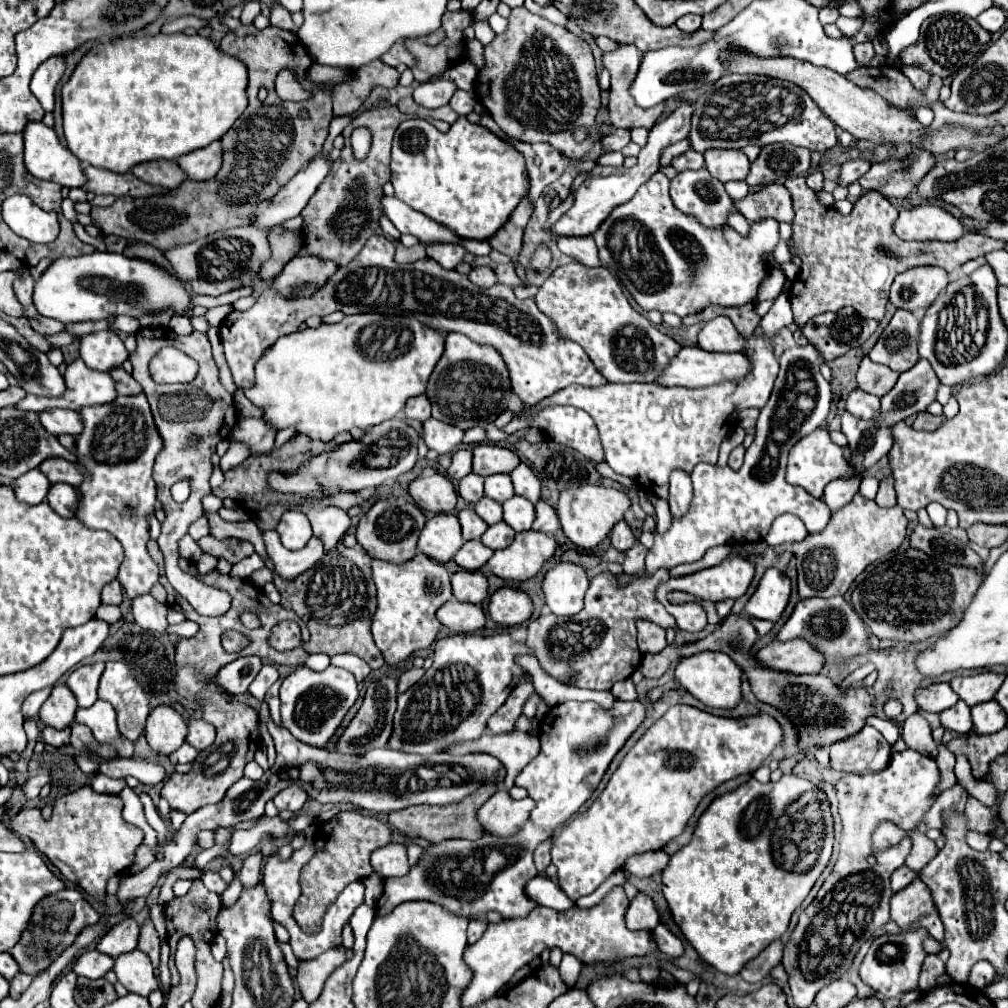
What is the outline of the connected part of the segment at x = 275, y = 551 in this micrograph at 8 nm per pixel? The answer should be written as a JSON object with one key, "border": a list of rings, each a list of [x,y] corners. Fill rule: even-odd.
{"border":[[[265,531],[263,541],[265,541],[271,561],[275,563],[277,573],[283,575],[283,579],[295,579],[295,575],[301,575],[303,571],[313,567],[325,553],[323,543],[317,537],[311,537],[309,543],[299,551],[285,549],[279,541],[277,531]]]}

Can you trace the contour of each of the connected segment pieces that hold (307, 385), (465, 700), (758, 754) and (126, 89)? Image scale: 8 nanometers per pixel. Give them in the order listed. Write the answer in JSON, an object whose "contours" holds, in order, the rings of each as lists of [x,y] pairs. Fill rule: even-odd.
{"contours":[[[[347,315],[341,323],[319,325],[315,329],[301,329],[297,333],[285,335],[259,359],[255,387],[245,389],[245,397],[265,409],[263,419],[277,429],[295,425],[299,433],[311,435],[311,439],[331,441],[337,433],[349,431],[353,427],[371,429],[387,419],[399,415],[409,397],[425,393],[425,383],[437,361],[445,351],[445,333],[421,325],[413,317],[403,315]]],[[[497,633],[491,637],[483,635],[451,635],[447,639],[435,641],[433,665],[425,671],[421,681],[409,687],[397,699],[397,713],[393,735],[389,739],[389,747],[407,753],[431,755],[445,751],[455,741],[473,741],[479,739],[485,731],[487,719],[507,701],[509,693],[517,687],[523,677],[523,669],[517,665],[519,655],[531,655],[531,649],[525,643],[513,641],[509,633]]],[[[689,705],[671,707],[659,721],[655,721],[645,731],[645,735],[625,755],[623,763],[613,773],[599,799],[585,813],[575,815],[553,837],[551,857],[553,865],[559,869],[557,873],[559,887],[573,901],[577,901],[579,897],[593,893],[613,871],[621,869],[627,857],[663,849],[673,837],[681,835],[701,797],[705,797],[717,785],[733,777],[755,771],[779,743],[781,743],[781,727],[765,713],[745,719],[725,719]]],[[[143,35],[93,47],[63,87],[63,129],[67,147],[81,161],[115,173],[157,159],[179,159],[185,153],[221,139],[247,107],[247,67],[225,55],[201,35]]]]}

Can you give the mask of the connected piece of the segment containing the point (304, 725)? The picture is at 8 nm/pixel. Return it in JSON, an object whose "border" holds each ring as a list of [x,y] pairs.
{"border":[[[301,665],[281,685],[281,723],[301,743],[307,743],[311,747],[327,747],[343,717],[355,705],[357,697],[357,681],[349,671],[329,665],[325,671],[315,673],[307,671],[307,667]]]}

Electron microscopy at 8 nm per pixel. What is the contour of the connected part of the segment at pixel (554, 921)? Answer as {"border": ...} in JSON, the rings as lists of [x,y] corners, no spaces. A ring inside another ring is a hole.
{"border":[[[613,887],[599,905],[591,909],[571,907],[569,911],[551,911],[549,907],[535,907],[531,915],[523,919],[503,919],[499,923],[489,923],[485,935],[465,949],[463,959],[473,969],[473,979],[463,993],[461,1005],[473,1007],[475,1003],[487,1001],[503,989],[515,971],[529,965],[545,949],[561,949],[563,953],[575,955],[585,965],[595,963],[615,963],[627,957],[645,957],[657,949],[651,931],[631,931],[625,925],[625,911],[629,899],[623,887]],[[595,939],[609,939],[609,943],[595,943]]]}

